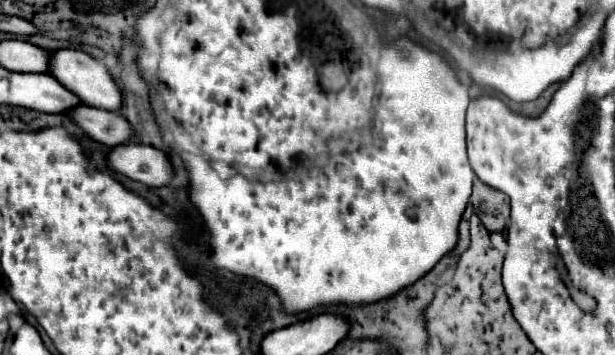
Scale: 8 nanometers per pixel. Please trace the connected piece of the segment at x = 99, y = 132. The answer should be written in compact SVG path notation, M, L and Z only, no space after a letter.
M77 105L67 111L67 115L95 141L105 143L109 147L121 145L131 139L133 129L131 125L117 113L95 109L89 105Z

